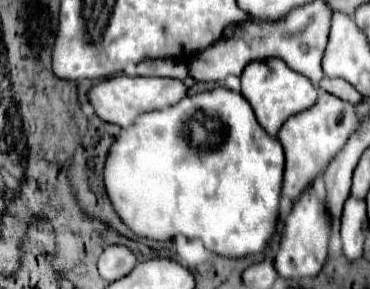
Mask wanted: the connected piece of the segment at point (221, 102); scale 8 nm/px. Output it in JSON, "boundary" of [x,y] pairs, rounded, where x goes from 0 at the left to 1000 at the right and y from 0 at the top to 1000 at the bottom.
{"boundary":[[[619,304],[581,311],[511,332],[446,381],[392,388],[343,450],[327,450],[295,512],[278,574],[278,637],[305,727],[365,817],[446,837],[489,810],[505,830],[538,824],[559,865],[592,886],[657,893],[711,872],[743,810],[770,533],[754,484],[732,478],[700,436],[678,360],[646,318],[630,318]]]}

